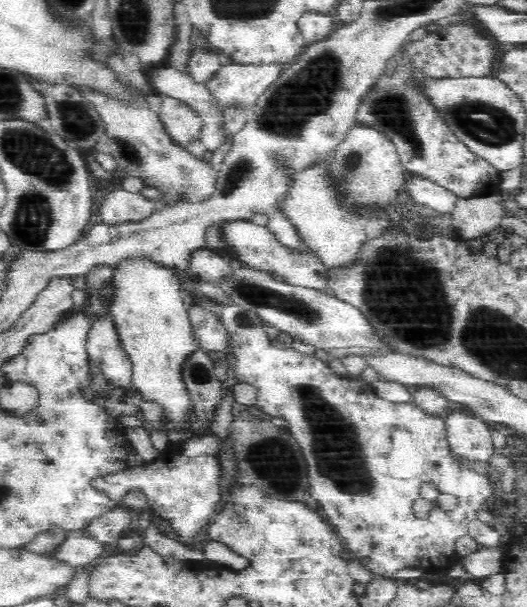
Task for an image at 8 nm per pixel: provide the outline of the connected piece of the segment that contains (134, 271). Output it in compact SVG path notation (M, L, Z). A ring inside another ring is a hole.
M127 256L112 267L107 315L115 324L120 345L131 358L131 387L139 390L144 399L161 403L166 425L183 431L188 425L192 402L180 378L180 365L185 356L200 349L188 320L189 295L181 295L181 279L174 271L152 259Z

